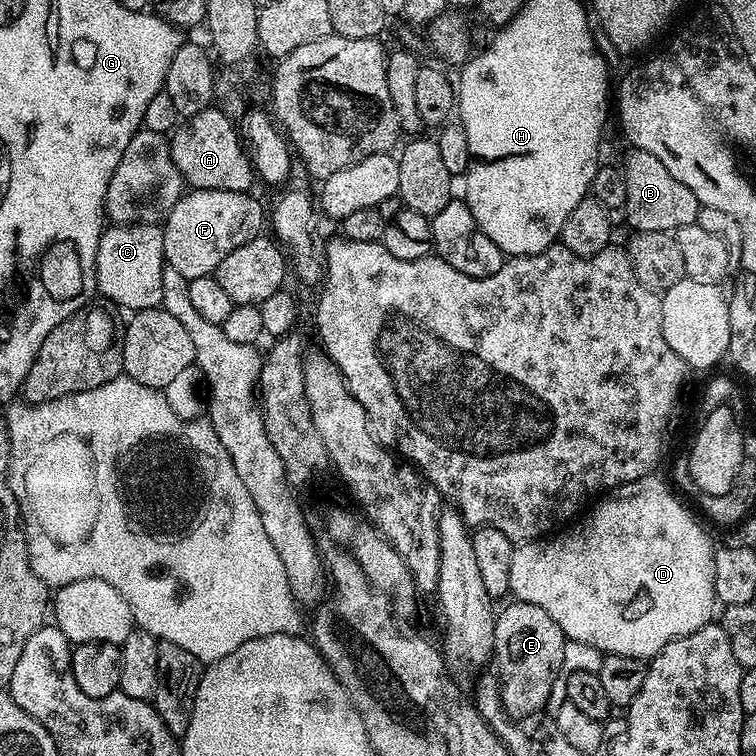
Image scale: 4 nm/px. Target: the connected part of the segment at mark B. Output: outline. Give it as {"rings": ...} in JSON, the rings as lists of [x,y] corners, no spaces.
{"rings":[[[631,149],[629,153],[622,167],[626,178],[627,196],[624,218],[627,218],[630,228],[638,232],[674,232],[682,226],[695,224],[702,207],[699,196],[685,183],[674,178],[654,154],[640,149]]]}

